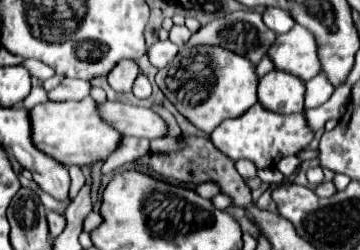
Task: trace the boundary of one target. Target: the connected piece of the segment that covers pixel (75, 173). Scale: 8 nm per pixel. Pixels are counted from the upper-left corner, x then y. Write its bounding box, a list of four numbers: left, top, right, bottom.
[68,165,85,200]

